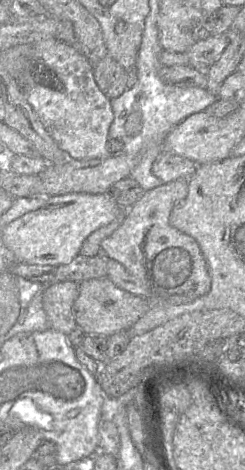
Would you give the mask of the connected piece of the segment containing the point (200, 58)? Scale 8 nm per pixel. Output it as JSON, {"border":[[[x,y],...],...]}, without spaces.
{"border":[[[228,32],[199,40],[186,52],[189,66],[205,71],[219,59],[229,43]]]}

